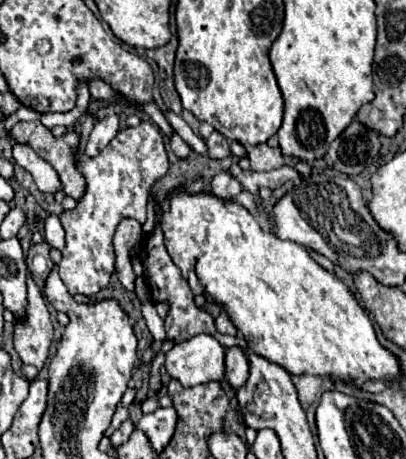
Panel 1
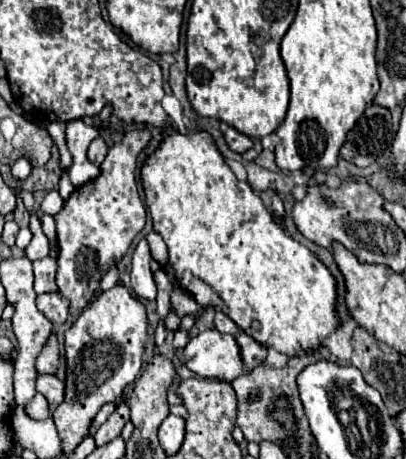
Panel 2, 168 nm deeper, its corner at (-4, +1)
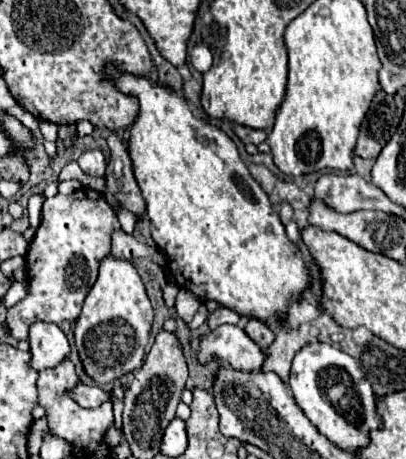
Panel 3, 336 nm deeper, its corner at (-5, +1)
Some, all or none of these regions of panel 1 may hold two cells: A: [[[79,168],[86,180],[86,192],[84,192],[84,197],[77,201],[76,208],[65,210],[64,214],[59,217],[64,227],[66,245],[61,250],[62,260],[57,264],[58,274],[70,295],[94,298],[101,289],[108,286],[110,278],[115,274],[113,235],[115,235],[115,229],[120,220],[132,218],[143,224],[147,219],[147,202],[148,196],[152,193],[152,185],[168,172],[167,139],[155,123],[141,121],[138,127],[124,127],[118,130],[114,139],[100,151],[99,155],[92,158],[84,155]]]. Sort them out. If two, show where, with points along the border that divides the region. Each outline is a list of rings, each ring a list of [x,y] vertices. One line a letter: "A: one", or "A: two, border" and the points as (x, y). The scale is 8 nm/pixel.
A: one

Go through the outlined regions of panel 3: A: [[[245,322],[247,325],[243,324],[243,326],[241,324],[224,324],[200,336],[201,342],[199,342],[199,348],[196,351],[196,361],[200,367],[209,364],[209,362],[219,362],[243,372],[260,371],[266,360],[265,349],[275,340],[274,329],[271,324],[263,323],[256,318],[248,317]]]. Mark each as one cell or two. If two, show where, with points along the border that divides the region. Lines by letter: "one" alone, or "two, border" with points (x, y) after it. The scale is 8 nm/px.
A: two, border (243, 326), (244, 331), (264, 350)

